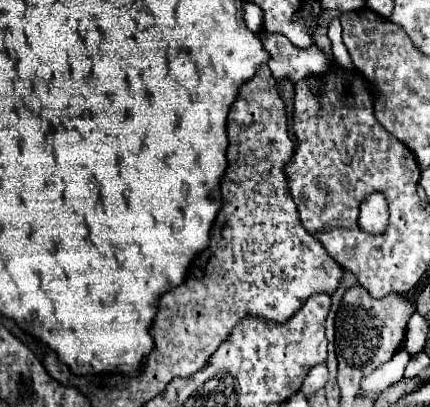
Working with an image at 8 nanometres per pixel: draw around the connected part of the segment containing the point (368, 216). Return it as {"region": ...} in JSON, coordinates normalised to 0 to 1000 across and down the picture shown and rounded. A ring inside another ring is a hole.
{"region":[[[891,472],[858,477],[835,506],[835,560],[853,575],[891,575],[905,550],[905,511]]]}

